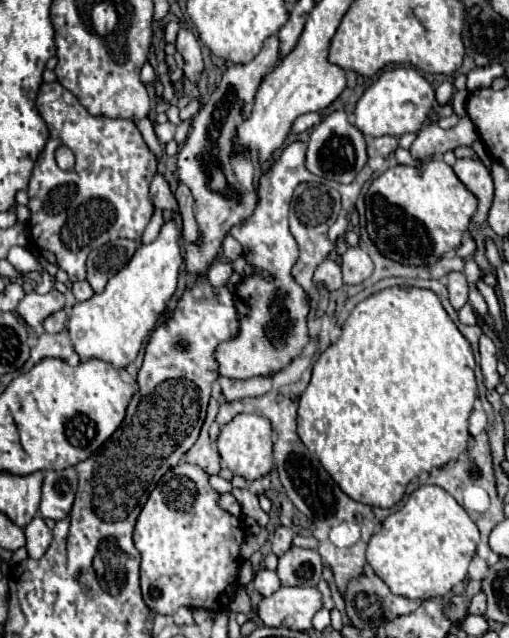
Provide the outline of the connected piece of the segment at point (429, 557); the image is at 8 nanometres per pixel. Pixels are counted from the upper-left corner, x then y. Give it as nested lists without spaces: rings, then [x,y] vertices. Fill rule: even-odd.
[[[424,485],[408,497],[398,513],[384,519],[380,531],[368,541],[366,559],[394,595],[426,601],[450,593],[466,579],[478,541],[480,531],[476,523],[456,499],[442,487]]]

